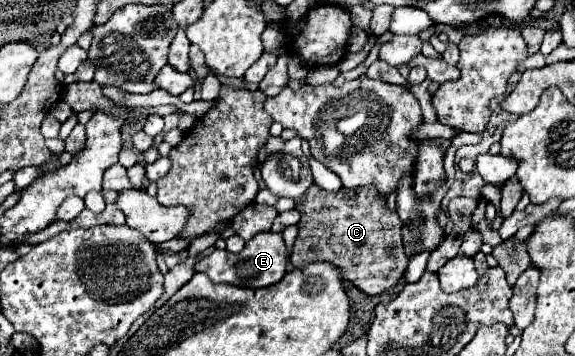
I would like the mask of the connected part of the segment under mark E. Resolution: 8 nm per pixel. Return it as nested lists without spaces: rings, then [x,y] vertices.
[[[259,233],[255,235],[241,253],[229,253],[227,249],[213,249],[211,255],[203,257],[195,269],[209,275],[213,283],[231,283],[237,287],[269,287],[283,279],[287,265],[287,247],[281,233]]]

